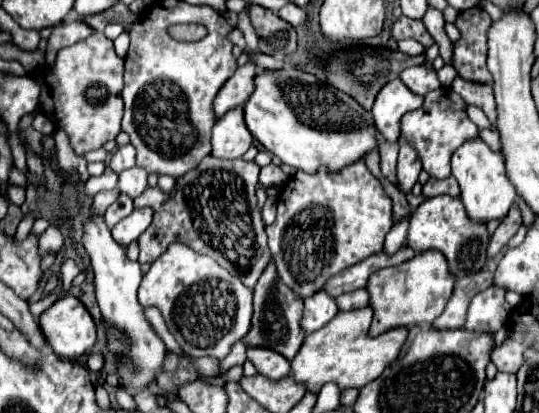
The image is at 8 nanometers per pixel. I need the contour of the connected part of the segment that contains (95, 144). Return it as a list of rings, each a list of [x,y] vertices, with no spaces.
[[[95,32],[87,40],[61,48],[57,60],[43,76],[35,78],[41,84],[39,108],[69,136],[69,144],[77,156],[85,156],[91,150],[99,150],[105,142],[115,140],[121,132],[123,114],[123,58],[117,56],[113,42]]]

